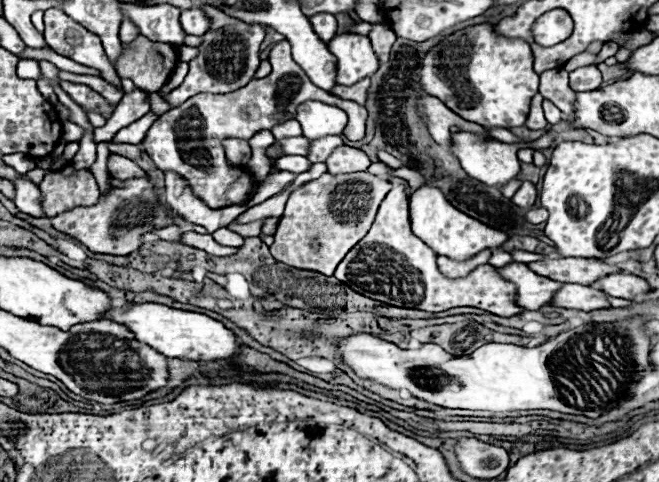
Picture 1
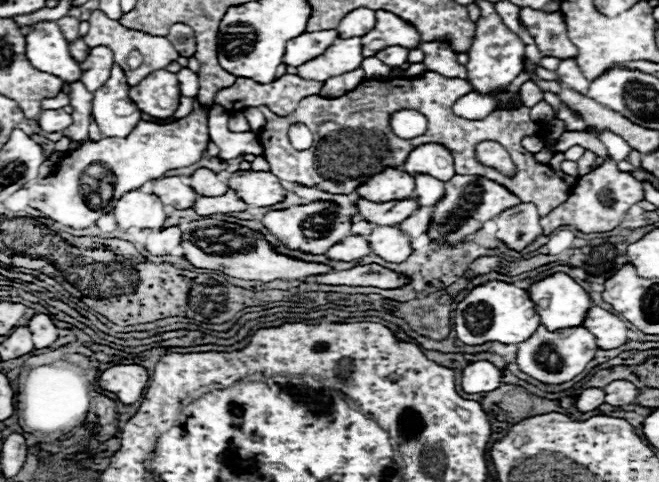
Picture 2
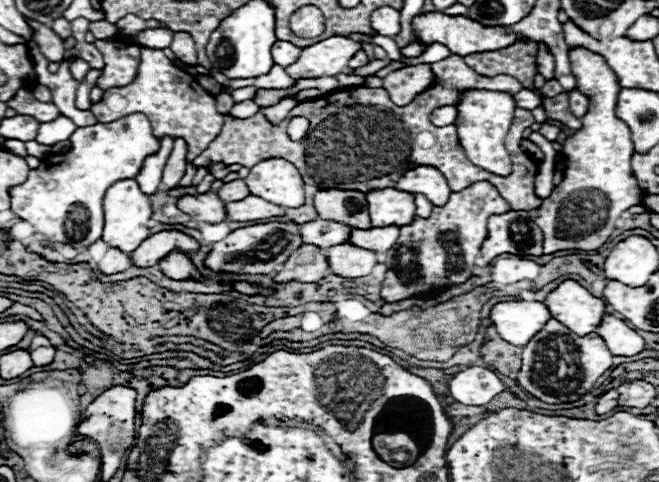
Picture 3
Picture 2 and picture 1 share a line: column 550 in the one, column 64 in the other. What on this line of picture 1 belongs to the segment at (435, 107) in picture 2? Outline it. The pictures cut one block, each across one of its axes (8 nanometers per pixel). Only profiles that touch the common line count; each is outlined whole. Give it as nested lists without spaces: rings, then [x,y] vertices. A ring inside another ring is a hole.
[[[66,166],[60,172],[46,172],[38,186],[42,192],[42,208],[50,218],[74,206],[90,206],[100,198],[92,172],[74,170],[72,166]]]

